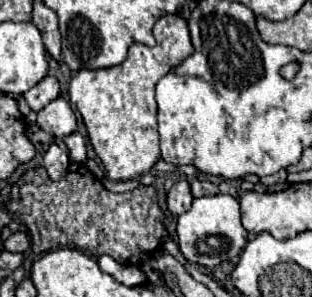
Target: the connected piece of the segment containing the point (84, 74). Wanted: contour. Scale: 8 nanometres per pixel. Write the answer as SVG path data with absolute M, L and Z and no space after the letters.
M163 16L157 20L153 28L157 46L149 48L143 44L133 44L129 48L129 56L123 64L113 66L113 68L103 68L103 70L79 70L75 78L69 84L69 100L77 106L77 110L83 116L83 122L87 126L89 140L97 152L97 156L103 162L103 168L107 172L107 178L111 180L131 180L137 178L145 172L149 172L155 162L161 158L159 154L159 134L157 134L157 102L155 102L155 84L171 70L175 68L181 60L191 56L193 46L189 38L189 28L187 22L181 16Z

